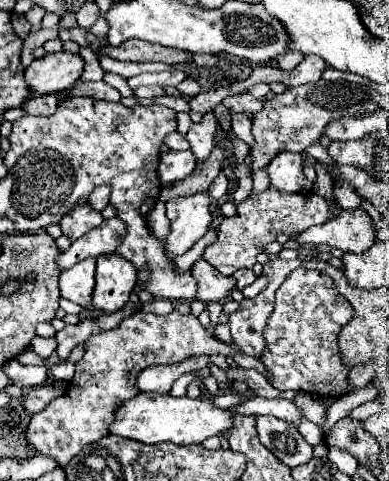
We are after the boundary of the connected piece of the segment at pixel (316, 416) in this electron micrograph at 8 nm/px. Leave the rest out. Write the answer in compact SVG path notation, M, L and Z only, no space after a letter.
M297 393L293 397L293 401L299 405L299 409L303 411L305 419L309 419L309 421L313 421L317 425L323 423L325 407L323 407L323 403L315 395L311 395L311 393Z

